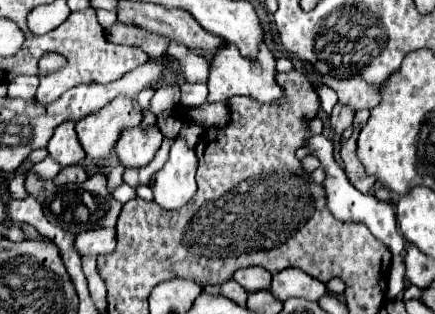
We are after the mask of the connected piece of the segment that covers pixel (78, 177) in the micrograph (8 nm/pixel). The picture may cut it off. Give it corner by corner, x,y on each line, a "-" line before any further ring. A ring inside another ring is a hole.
80,165
72,167
62,167
62,171
54,177
56,185
66,185
66,183
84,183
88,179
88,173

